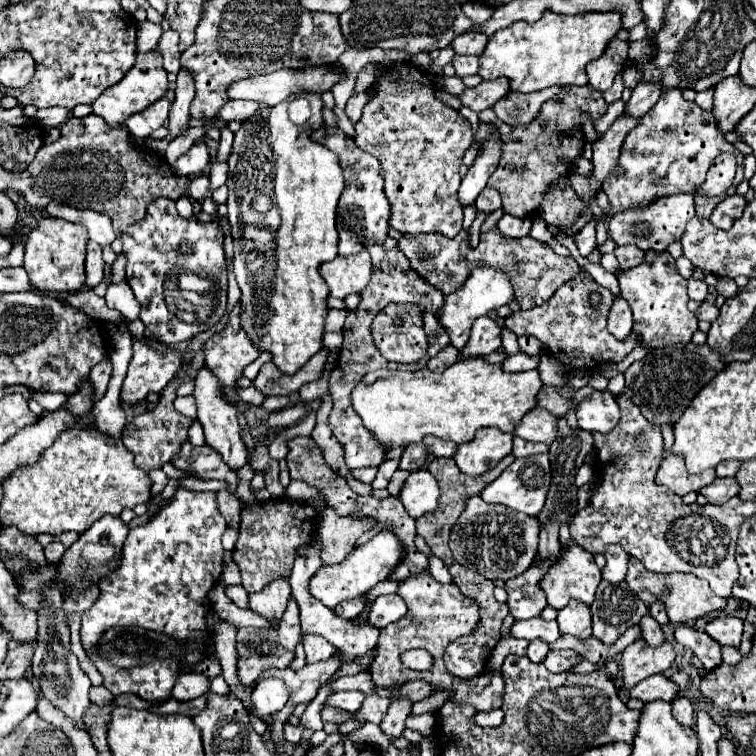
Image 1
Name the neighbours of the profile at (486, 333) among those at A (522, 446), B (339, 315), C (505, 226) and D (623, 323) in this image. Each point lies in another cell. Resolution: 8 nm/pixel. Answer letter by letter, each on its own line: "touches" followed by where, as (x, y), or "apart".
A: apart
B: apart
C: apart
D: apart

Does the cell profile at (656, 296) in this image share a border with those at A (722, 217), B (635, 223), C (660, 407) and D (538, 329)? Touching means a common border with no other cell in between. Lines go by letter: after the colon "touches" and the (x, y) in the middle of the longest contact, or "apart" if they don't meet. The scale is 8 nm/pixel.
A: apart
B: touches (655, 250)
C: touches (670, 344)
D: touches (637, 336)

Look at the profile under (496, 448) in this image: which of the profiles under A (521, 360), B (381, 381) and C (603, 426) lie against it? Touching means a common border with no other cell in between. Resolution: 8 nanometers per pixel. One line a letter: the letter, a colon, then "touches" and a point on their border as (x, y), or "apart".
A: apart
B: touches (486, 427)
C: apart

